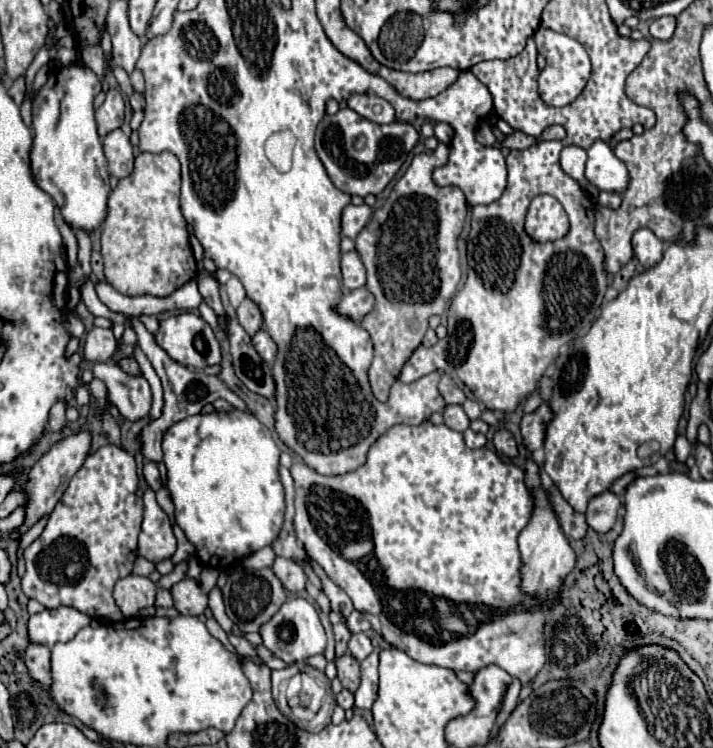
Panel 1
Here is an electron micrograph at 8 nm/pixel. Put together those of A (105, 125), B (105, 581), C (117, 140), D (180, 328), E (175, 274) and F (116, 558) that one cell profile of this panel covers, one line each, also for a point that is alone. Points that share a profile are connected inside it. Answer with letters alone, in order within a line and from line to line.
A
B F
C
D
E

